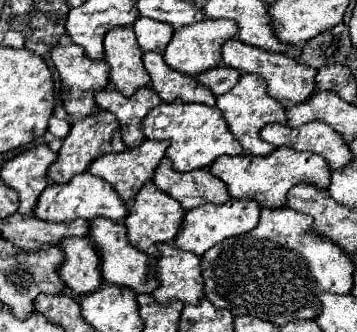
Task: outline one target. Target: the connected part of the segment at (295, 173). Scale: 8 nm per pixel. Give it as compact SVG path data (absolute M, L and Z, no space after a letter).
M276 148L268 156L220 156L220 160L214 160L210 166L210 172L228 186L232 198L254 198L262 208L282 208L288 190L298 182L316 184L318 188L328 188L330 184L330 166L322 156L296 152L292 148Z

